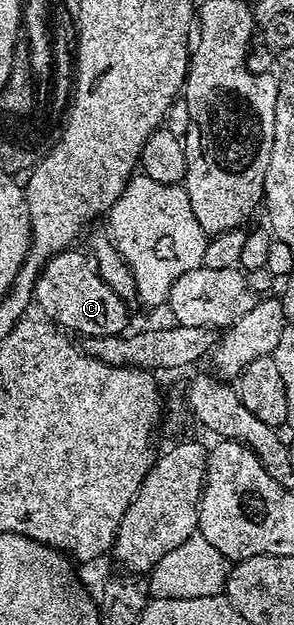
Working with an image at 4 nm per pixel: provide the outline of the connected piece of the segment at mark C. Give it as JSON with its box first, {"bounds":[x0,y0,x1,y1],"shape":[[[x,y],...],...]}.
{"bounds":[34,247,130,337],"shape":[[[71,247],[69,249],[65,249],[64,252],[58,253],[57,256],[54,258],[51,258],[50,261],[47,262],[45,268],[42,269],[41,276],[38,277],[38,283],[36,287],[34,288],[34,301],[36,302],[36,305],[39,305],[40,308],[43,309],[46,313],[54,313],[53,320],[57,322],[59,326],[67,327],[66,325],[71,325],[72,328],[75,329],[76,332],[78,332],[78,335],[81,335],[82,337],[107,337],[108,335],[122,335],[127,332],[128,326],[126,324],[129,323],[130,317],[128,314],[126,314],[126,309],[128,309],[127,302],[123,301],[122,297],[116,293],[104,281],[102,276],[98,274],[98,266],[94,264],[93,260],[89,256],[86,257],[82,253],[77,253],[77,248]]]}

